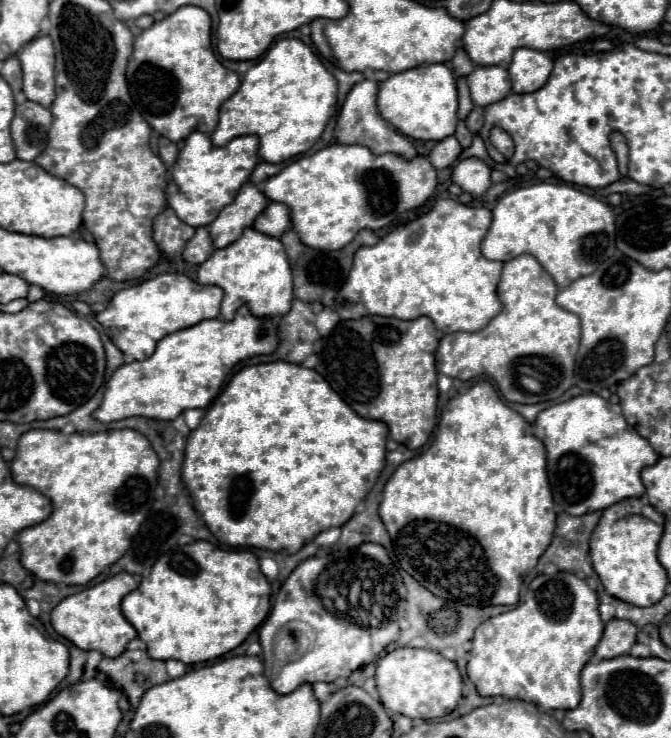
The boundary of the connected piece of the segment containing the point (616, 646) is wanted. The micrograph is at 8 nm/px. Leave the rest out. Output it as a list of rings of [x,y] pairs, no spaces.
[[[609,620],[605,624],[605,634],[601,642],[595,648],[595,658],[597,660],[607,660],[607,658],[617,658],[623,654],[629,654],[631,646],[635,644],[635,626],[627,620]]]

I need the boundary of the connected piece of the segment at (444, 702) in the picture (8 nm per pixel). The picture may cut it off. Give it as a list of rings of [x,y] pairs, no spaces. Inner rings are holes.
[[[397,648],[387,652],[377,662],[375,678],[379,698],[389,712],[421,720],[433,720],[451,714],[461,698],[463,686],[455,662],[443,658],[439,652],[419,648]]]

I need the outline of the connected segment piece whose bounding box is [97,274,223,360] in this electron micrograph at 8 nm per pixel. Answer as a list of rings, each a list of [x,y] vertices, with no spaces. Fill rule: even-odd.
[[[159,274],[141,284],[119,290],[109,308],[97,314],[113,344],[133,360],[145,360],[155,352],[157,342],[177,330],[195,326],[201,320],[217,318],[223,300],[219,286],[201,286],[185,274]]]

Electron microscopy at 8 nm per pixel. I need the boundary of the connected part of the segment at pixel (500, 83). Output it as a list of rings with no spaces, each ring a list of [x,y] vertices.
[[[479,66],[467,76],[471,98],[477,106],[485,108],[493,102],[501,102],[511,94],[511,80],[505,66]]]

